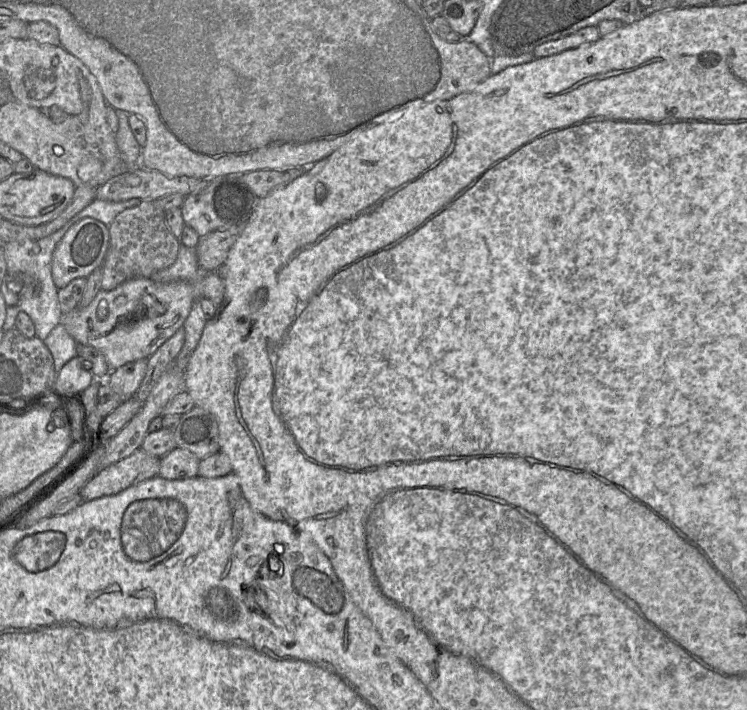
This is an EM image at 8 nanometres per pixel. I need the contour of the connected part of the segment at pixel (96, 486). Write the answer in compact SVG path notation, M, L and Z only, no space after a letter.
M141 448L110 465L93 477L80 491L82 501L91 501L121 491L158 475L160 458Z

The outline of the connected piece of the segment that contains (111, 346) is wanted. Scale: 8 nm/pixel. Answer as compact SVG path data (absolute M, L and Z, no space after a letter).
M198 265L195 282L159 282L151 278L135 278L124 281L110 291L100 289L88 306L62 314L60 324L77 343L99 350L111 369L148 359L184 325L194 302L203 297L202 279L207 273Z

